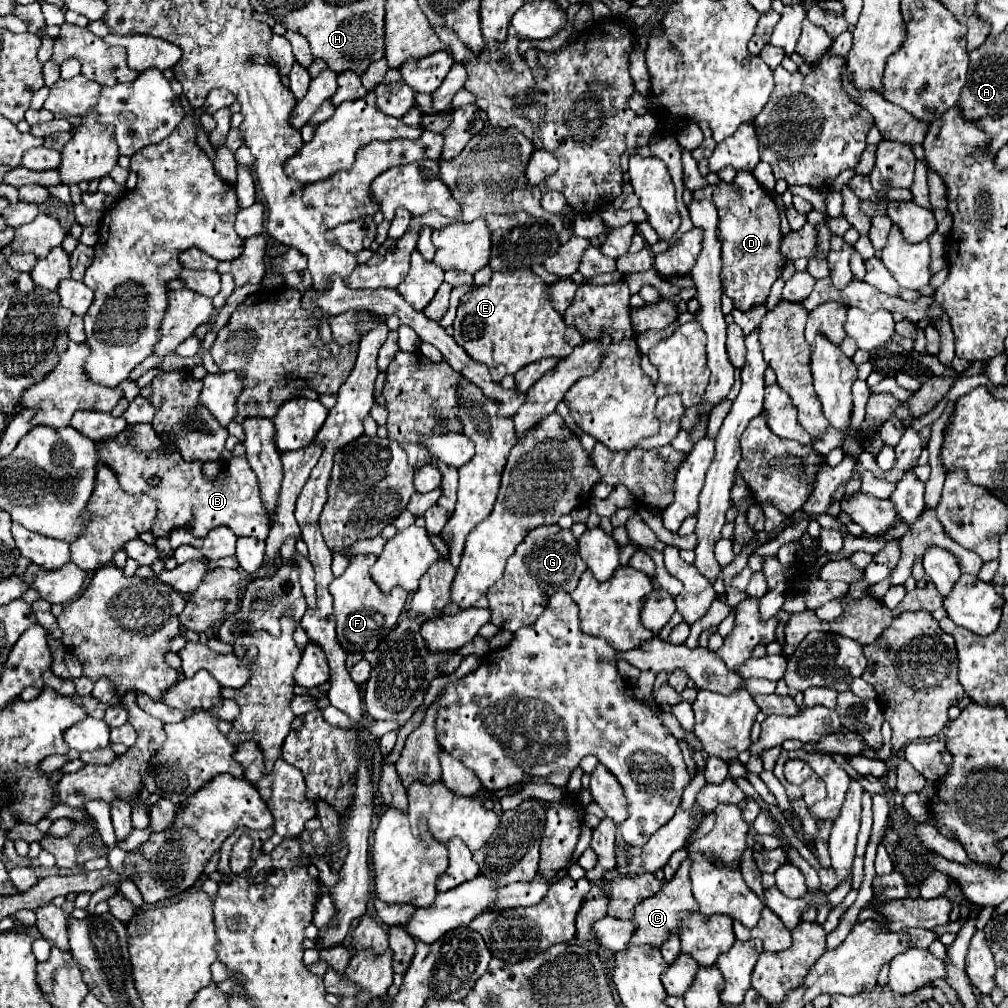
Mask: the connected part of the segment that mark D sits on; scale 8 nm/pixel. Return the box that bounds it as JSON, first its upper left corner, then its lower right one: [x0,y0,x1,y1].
[696,170,784,312]

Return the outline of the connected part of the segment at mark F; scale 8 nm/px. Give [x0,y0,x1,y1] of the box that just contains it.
[330,554,408,652]

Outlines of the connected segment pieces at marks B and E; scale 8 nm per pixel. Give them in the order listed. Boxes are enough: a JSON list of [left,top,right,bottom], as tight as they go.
[[100,424,270,540],[452,268,584,382]]

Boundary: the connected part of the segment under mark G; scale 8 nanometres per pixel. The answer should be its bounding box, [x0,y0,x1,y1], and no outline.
[488,524,586,632]

